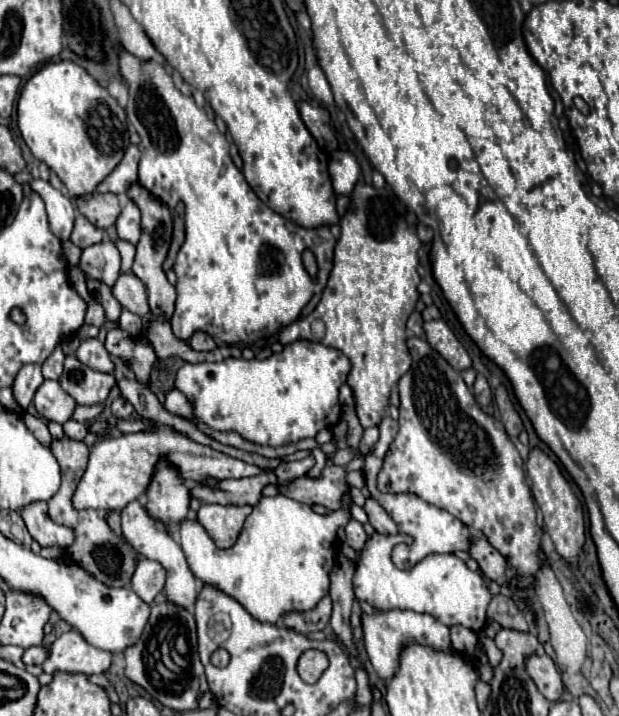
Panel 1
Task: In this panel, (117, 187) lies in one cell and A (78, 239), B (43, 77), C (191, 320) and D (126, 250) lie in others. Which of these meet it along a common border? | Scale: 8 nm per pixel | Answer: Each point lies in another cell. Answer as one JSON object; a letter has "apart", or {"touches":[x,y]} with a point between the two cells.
{"A":"apart","B":{"touches":[114,168]},"C":{"touches":[138,163]},"D":"apart"}

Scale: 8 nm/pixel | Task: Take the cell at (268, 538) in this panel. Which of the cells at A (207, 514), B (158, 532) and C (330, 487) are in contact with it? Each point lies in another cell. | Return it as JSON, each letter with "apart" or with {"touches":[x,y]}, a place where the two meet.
{"A":{"touches":[213,540]},"B":{"touches":[187,561]},"C":{"touches":[295,499]}}

